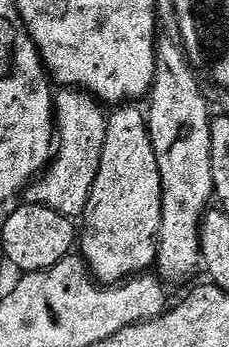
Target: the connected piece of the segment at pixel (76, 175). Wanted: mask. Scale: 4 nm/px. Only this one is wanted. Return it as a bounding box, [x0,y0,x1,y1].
[23,87,108,219]

